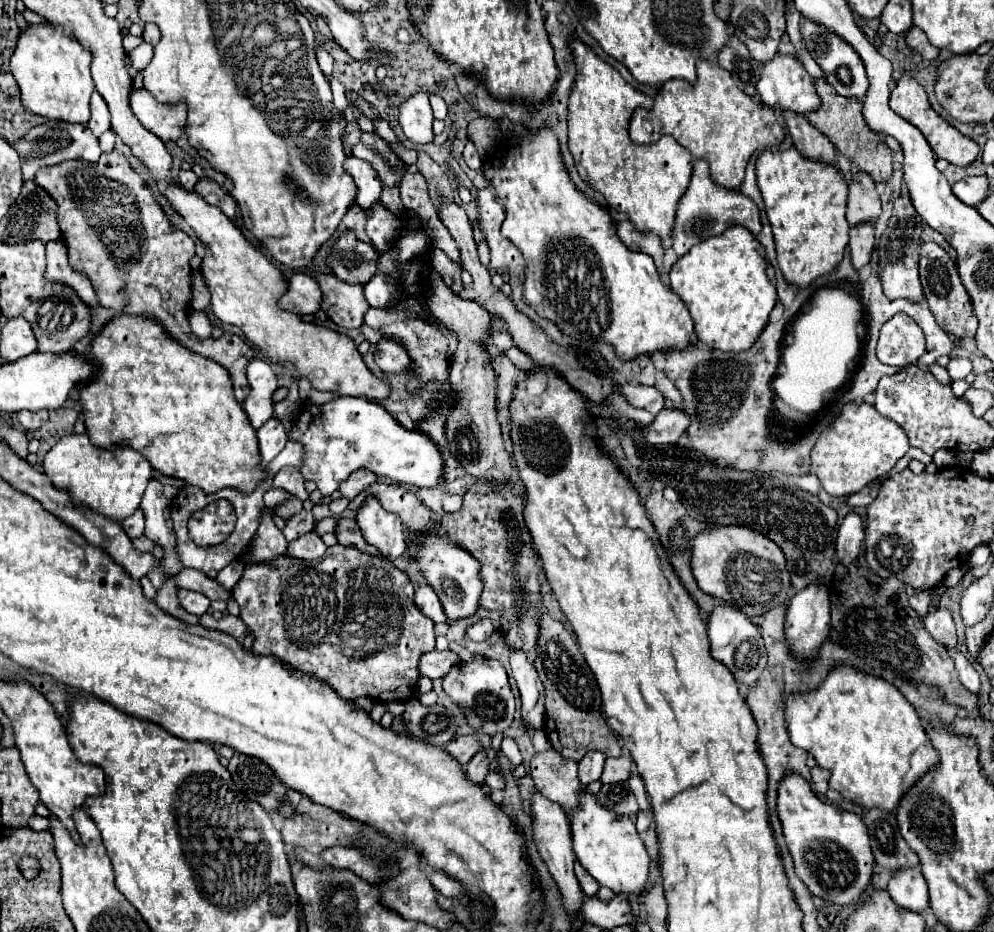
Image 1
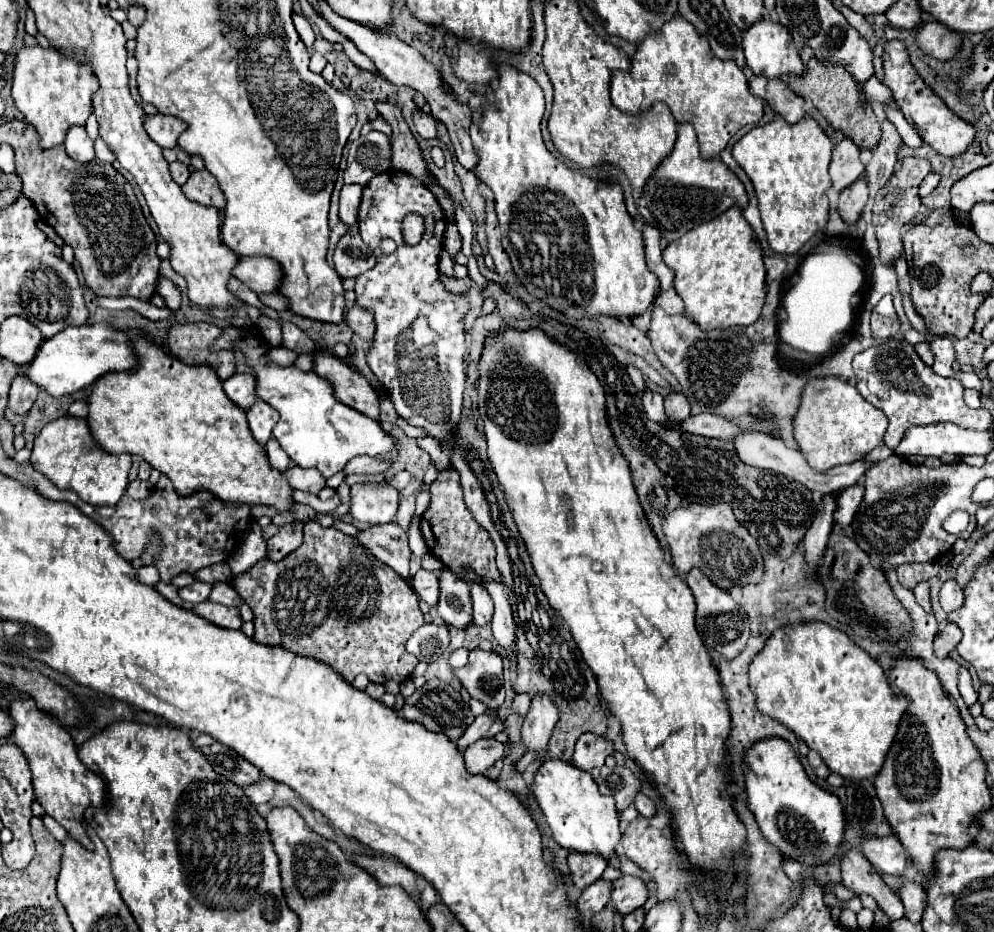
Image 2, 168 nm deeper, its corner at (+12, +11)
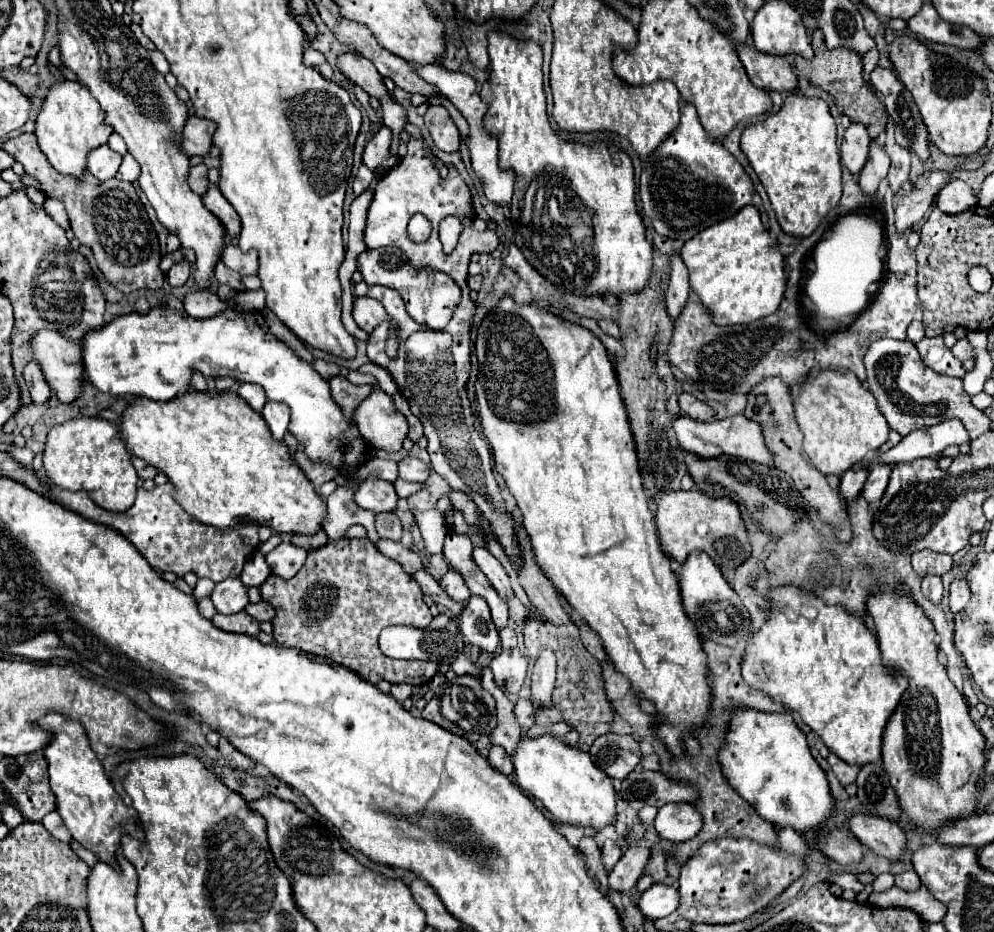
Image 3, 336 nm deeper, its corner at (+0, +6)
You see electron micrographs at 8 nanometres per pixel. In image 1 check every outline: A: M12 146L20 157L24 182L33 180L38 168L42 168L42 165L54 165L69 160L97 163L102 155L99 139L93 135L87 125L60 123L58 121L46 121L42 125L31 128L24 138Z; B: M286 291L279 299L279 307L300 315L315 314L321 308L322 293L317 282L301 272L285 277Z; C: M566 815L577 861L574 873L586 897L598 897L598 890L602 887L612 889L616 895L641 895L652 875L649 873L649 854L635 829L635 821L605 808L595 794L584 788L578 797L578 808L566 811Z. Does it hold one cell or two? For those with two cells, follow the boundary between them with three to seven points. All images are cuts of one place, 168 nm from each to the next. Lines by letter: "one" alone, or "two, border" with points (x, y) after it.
A: one
B: one
C: two, border (577, 862), (589, 874), (602, 886)

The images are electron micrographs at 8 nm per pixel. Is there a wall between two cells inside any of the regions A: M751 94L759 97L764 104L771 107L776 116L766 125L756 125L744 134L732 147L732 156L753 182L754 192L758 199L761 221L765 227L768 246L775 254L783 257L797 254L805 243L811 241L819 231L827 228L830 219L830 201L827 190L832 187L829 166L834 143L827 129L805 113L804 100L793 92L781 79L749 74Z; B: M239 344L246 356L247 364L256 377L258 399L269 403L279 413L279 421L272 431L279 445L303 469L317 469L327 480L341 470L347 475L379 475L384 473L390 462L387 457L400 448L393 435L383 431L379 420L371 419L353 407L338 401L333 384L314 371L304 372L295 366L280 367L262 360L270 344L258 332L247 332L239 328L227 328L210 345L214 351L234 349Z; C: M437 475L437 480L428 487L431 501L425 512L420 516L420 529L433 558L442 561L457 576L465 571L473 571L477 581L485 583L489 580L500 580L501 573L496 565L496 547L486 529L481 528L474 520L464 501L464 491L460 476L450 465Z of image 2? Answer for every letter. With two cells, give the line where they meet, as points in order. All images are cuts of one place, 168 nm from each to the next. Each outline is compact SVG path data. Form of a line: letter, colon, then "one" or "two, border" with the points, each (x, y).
A: two, border (776, 116), (781, 116), (790, 123), (794, 123), (807, 116)
B: two, border (386, 459), (364, 454), (357, 455), (341, 469)
C: one

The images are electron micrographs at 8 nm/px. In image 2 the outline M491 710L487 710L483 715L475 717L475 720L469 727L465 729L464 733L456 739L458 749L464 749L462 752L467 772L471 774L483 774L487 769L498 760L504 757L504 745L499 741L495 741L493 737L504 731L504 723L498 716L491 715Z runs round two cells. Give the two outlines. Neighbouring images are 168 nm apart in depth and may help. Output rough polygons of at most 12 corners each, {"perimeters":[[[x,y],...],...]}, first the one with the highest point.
{"perimeters":[[[491,710],[475,717],[456,739],[466,749],[478,739],[493,738],[504,723]],[[478,739],[462,752],[467,772],[483,774],[504,757],[504,745]]]}

